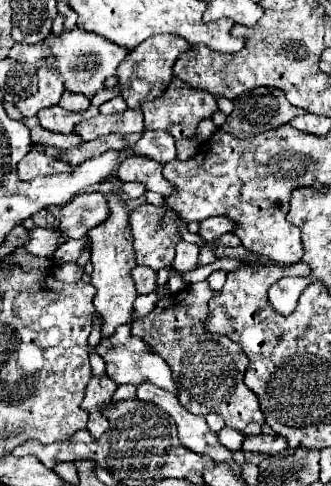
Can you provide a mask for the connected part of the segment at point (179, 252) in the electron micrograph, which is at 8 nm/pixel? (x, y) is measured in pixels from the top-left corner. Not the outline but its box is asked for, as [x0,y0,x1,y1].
[172,241,198,271]

